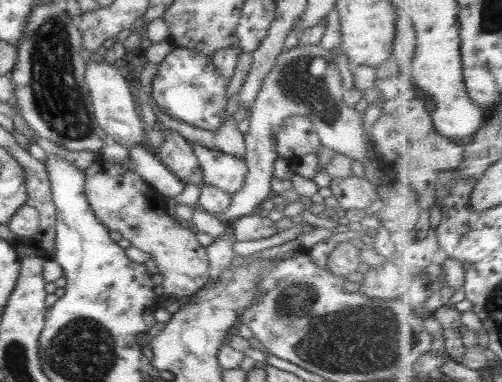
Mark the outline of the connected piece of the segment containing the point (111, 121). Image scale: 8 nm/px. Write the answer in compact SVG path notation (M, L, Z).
M94 57L85 65L85 82L88 86L94 117L98 126L106 133L110 141L122 145L135 146L145 142L146 125L142 116L136 112L129 83L121 73L118 73L111 63L99 63Z

